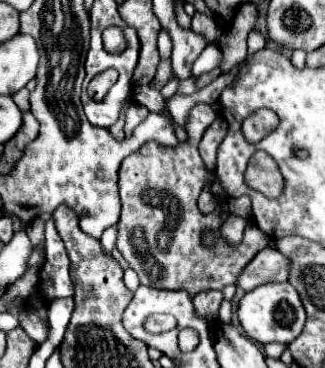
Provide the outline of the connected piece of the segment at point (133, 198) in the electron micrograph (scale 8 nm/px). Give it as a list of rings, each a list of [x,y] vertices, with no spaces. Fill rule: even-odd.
[[[197,104],[187,122],[189,140],[175,148],[161,146],[157,142],[145,142],[137,152],[127,156],[119,168],[119,194],[121,194],[121,218],[117,248],[129,266],[139,274],[143,286],[161,290],[185,290],[189,296],[205,292],[209,288],[223,290],[245,268],[253,256],[269,244],[253,222],[249,222],[241,244],[231,246],[221,236],[221,224],[229,216],[226,201],[220,202],[213,214],[201,214],[197,198],[203,190],[207,168],[199,156],[197,144],[207,126],[217,118],[211,104]],[[203,232],[211,232],[215,242],[207,246]]]

